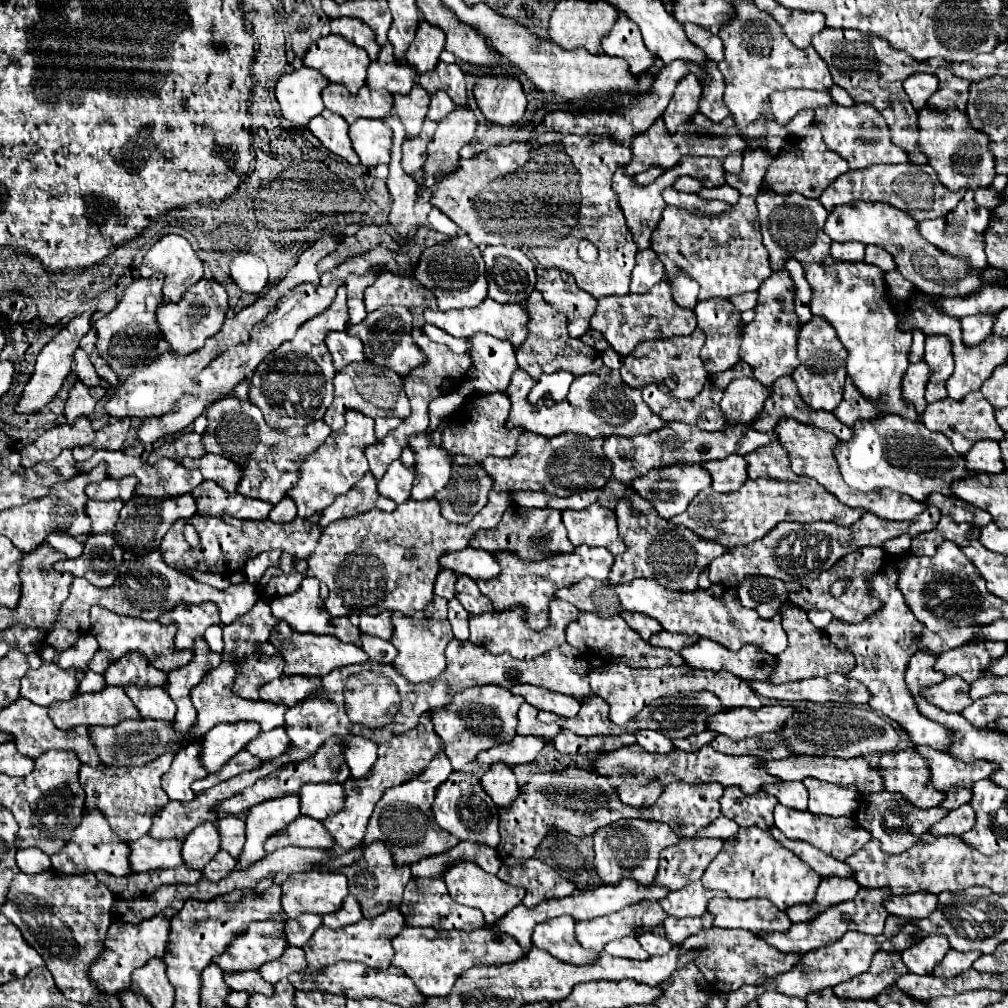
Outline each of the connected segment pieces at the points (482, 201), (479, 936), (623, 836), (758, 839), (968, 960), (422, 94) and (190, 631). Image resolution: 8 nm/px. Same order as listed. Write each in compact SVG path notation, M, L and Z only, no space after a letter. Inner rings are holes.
M572 134L572 144L568 148L560 148L560 144L550 144L542 148L530 148L528 144L508 144L508 146L492 146L488 152L482 152L474 158L460 160L458 170L442 182L438 182L436 192L432 194L432 204L440 208L452 222L456 222L470 238L474 244L504 244L510 246L510 242L516 242L514 246L522 250L534 250L538 248L538 262L544 268L552 268L552 260L558 262L560 258L564 262L570 262L572 258L570 248L566 240L576 240L580 242L582 238L592 240L598 246L600 258L598 264L588 264L582 262L580 258L576 260L578 268L566 270L570 272L578 286L586 292L590 292L596 299L602 296L622 296L628 292L630 286L630 270L634 268L634 256L636 256L636 246L632 233L624 224L626 218L620 210L618 204L618 194L612 188L612 176L620 166L626 166L632 160L632 150L624 144L614 142L608 136L574 136Z
M408 926L406 930L402 930L402 934L398 934L392 942L394 946L394 958L392 958L392 966L400 968L408 978L412 978L414 986L426 996L446 996L452 988L452 984L456 982L456 978L464 972L464 970L470 970L472 966L490 966L490 964L508 964L508 962L514 962L518 958L522 958L526 952L522 950L522 946L510 938L510 936L498 936L494 930L490 930L488 926L482 926L478 930L472 930L472 932L466 932L466 930L440 930L440 928L432 928L432 926L426 926L426 928L414 928L414 926Z
M650 820L614 822L610 826L604 826L602 830L596 830L592 836L594 836L594 852L596 852L594 868L604 884L618 884L624 878L636 880L638 884L644 886L652 884L654 874L658 872L660 850L678 842L670 826L662 822L650 822Z
M740 828L732 838L728 838L714 862L706 868L702 876L706 888L718 888L728 892L730 898L768 898L780 910L796 904L812 904L822 878L806 866L792 850L786 850L770 832L758 828Z
M948 950L944 960L940 964L936 964L934 968L934 976L942 976L942 978L952 978L954 974L962 974L964 970L972 968L972 962L978 958L978 952L958 952L958 950Z
M416 84L408 94L394 96L394 112L404 124L410 138L418 136L426 118L426 110L430 106L430 94Z
M206 602L206 606L178 606L174 614L164 614L158 622L178 626L178 634L174 638L176 650L194 650L196 640L204 638L206 628L218 624L220 616L218 608L212 602Z

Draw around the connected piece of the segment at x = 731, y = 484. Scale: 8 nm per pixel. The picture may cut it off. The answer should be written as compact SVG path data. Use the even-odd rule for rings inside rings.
M730 454L714 462L704 462L702 466L706 466L706 470L710 472L712 488L716 492L736 492L748 478L746 474L748 464L740 454Z

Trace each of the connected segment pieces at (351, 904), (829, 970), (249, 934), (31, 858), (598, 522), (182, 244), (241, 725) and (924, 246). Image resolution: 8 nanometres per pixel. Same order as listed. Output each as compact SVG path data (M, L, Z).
M350 894L340 910L336 910L334 914L324 916L324 926L330 926L332 930L336 930L336 928L360 922L360 920L362 920L362 910L358 906L358 900Z
M890 914L888 920L886 920L886 924L884 924L884 932L880 936L870 936L870 934L862 934L862 932L846 932L838 942L802 954L800 962L792 970L784 972L784 974L778 974L776 978L764 978L764 982L760 986L764 990L788 994L788 996L798 996L802 1000L808 994L820 992L824 988L834 988L836 984L840 984L844 980L850 980L852 976L858 976L862 972L866 972L868 966L870 966L870 962L872 962L872 956L882 948L882 942L888 940L888 938L892 938L898 930L902 930L902 926L906 922L910 922L910 920L908 918L904 920L904 918L898 918L898 916Z
M282 918L250 922L248 930L230 942L226 952L216 956L214 962L228 974L258 970L262 964L282 956L286 944Z
M38 848L18 850L16 862L24 874L42 874L52 868L50 858L46 854L42 854L42 850L38 850Z
M588 506L584 510L562 512L568 538L574 546L604 546L614 556L624 552L624 542L618 536L616 514L604 506Z
M166 234L146 252L140 264L142 278L150 278L158 272L166 276L166 300L178 302L178 298L182 298L182 294L204 276L204 266L186 238L178 234Z
M234 722L214 726L202 738L202 752L200 752L202 768L208 774L218 772L218 768L222 768L234 754L244 750L244 746L258 734L260 726L256 722Z
M854 200L850 204L834 206L828 214L826 234L836 242L858 240L864 244L882 246L892 254L898 272L906 280L910 280L914 288L926 294L942 294L952 298L954 294L970 294L970 290L978 290L978 286L982 286L978 274L970 274L966 270L966 262L958 262L958 258L950 258L950 254L942 254L940 250L934 250L930 242L920 238L914 218L910 218L910 214L902 214L902 210L886 202Z

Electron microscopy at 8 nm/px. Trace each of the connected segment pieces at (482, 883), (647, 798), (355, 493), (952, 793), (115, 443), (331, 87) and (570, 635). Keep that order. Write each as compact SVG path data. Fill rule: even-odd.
M458 862L458 864L454 864L452 868L446 870L444 882L446 882L446 886L448 886L450 896L452 896L458 904L466 904L466 906L480 908L480 910L484 912L484 922L486 922L488 926L494 926L502 916L506 916L514 906L518 906L518 904L524 900L524 896L526 896L526 890L502 882L498 876L492 876L492 874L484 872L484 870L482 870L478 864L474 864L474 862Z
M654 778L654 782L648 782L644 786L638 784L620 784L618 786L618 794L622 798L622 802L630 804L630 806L652 806L656 802L656 798L662 794L664 784Z
M367 472L366 476L358 481L358 484L348 494L338 496L334 500L334 504L330 504L322 512L322 526L328 526L330 522L346 518L346 516L362 514L362 512L372 510L372 508L380 508L380 510L385 512L394 511L396 502L386 498L386 496L382 496L378 492L376 484L378 484L378 480L370 472Z
M952 786L948 792L946 792L946 798L944 802L940 804L942 808L946 810L954 810L954 808L960 808L962 804L968 804L972 798L972 792L964 786Z
M124 418L106 425L105 427L97 431L95 435L96 438L103 438L105 449L120 450L127 438L130 425L130 418Z
M328 84L322 90L324 106L340 114L348 124L358 118L386 118L392 112L392 94L388 90L368 90L364 86L356 96L352 96L340 84Z
M580 612L580 618L566 628L566 640L574 648L582 650L588 658L600 658L616 664L626 664L630 668L658 668L658 666L684 666L680 654L674 654L666 648L654 648L650 642L638 638L638 632L626 626L626 620L620 616L614 618L598 618L596 614Z

